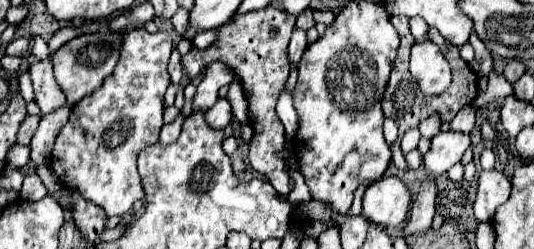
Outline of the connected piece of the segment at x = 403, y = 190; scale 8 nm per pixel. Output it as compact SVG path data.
M381 177L363 195L363 215L385 229L393 229L407 219L409 201L411 193L399 177Z

